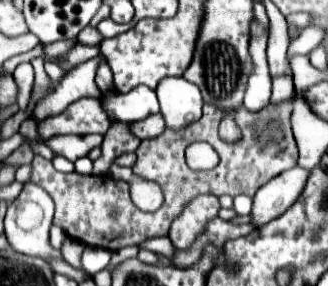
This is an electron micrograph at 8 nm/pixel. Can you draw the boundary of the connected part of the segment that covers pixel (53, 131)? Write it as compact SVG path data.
M81 97L71 103L71 123L41 123L39 135L49 139L53 135L75 133L75 135L89 135L89 133L105 133L109 131L107 113L103 111L99 99L95 97Z

